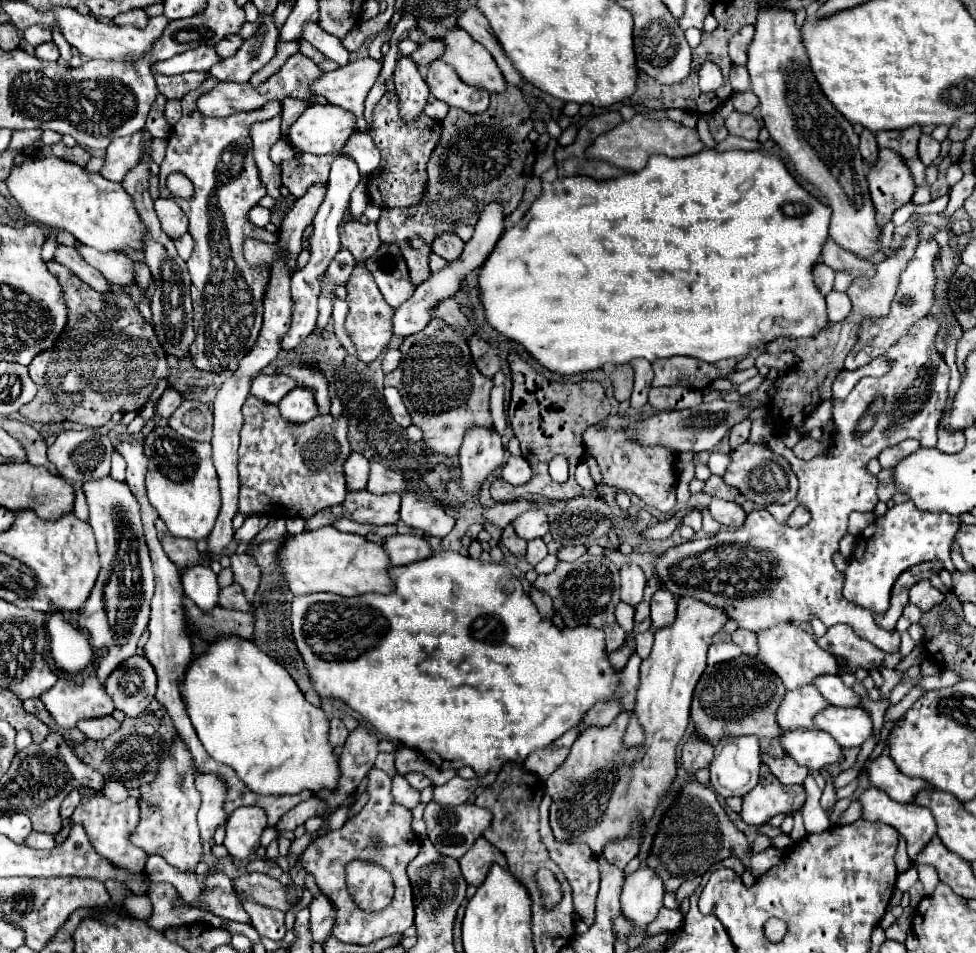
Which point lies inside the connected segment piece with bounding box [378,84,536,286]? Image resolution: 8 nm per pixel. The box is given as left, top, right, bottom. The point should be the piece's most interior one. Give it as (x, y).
(481, 158)

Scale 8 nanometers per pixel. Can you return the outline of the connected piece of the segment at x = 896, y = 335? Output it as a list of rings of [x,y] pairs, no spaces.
[[[928,238],[928,240],[922,240],[916,248],[916,258],[908,264],[908,268],[902,272],[902,278],[900,278],[900,288],[896,292],[896,298],[892,300],[892,308],[890,308],[890,314],[880,318],[880,320],[864,320],[862,322],[862,332],[860,332],[860,338],[856,342],[856,346],[852,348],[852,352],[848,354],[846,358],[846,370],[858,370],[866,364],[870,364],[874,358],[882,356],[884,352],[888,352],[888,348],[892,344],[896,344],[906,332],[910,326],[914,326],[920,318],[924,318],[932,304],[934,304],[934,284],[936,284],[936,270],[934,270],[934,264],[936,264],[936,258],[940,256],[940,246],[934,238]]]

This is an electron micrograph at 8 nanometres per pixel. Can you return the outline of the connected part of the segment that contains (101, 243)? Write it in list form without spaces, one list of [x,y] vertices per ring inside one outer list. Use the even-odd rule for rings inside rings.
[[[52,156],[44,160],[26,158],[22,166],[12,168],[6,184],[28,216],[52,228],[42,248],[42,258],[46,262],[54,256],[58,232],[70,232],[78,242],[100,252],[126,252],[128,248],[138,252],[144,250],[146,226],[132,198],[128,198],[128,192],[118,182],[110,182],[100,174],[90,174],[72,162]]]

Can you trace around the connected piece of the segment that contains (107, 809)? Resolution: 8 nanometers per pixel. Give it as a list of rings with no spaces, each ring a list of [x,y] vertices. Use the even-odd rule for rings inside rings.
[[[94,796],[88,802],[80,804],[72,814],[72,822],[84,826],[92,846],[96,848],[96,852],[100,856],[110,860],[114,866],[122,866],[122,868],[132,870],[132,872],[142,872],[144,866],[146,866],[146,860],[148,860],[144,850],[140,850],[138,846],[134,846],[128,840],[128,834],[136,828],[138,820],[140,820],[140,810],[138,810],[138,800],[136,798],[128,798],[124,802],[114,804],[114,802],[110,802],[102,796]]]

